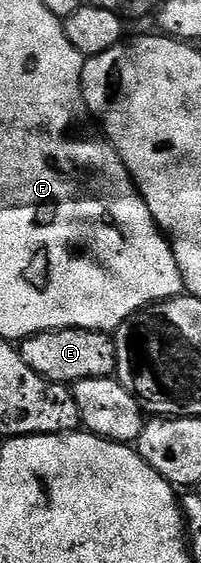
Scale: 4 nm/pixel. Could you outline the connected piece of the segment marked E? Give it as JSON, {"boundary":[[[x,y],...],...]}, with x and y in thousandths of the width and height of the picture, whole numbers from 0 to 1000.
{"boundary":[[[308,583],[139,597],[90,613],[90,620],[104,636],[124,636],[124,650],[144,650],[144,657],[184,657],[204,671],[289,682],[363,686],[423,671],[527,675],[572,668],[582,622],[567,602],[522,590],[468,590],[418,583]]]}

